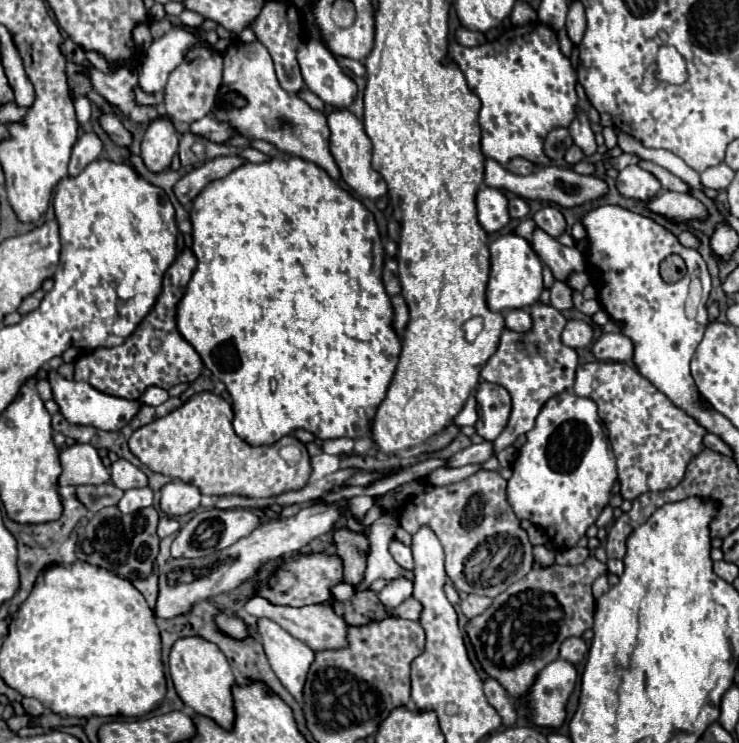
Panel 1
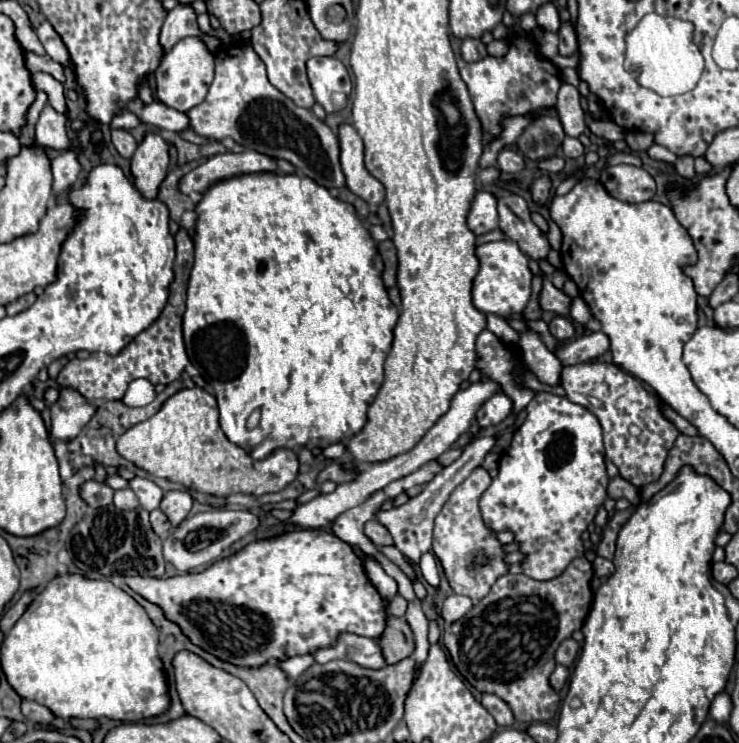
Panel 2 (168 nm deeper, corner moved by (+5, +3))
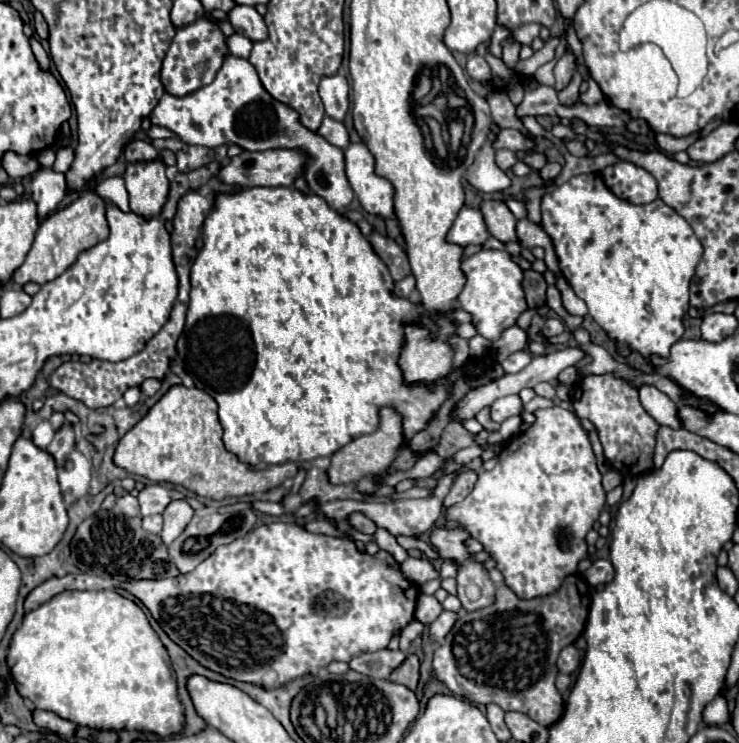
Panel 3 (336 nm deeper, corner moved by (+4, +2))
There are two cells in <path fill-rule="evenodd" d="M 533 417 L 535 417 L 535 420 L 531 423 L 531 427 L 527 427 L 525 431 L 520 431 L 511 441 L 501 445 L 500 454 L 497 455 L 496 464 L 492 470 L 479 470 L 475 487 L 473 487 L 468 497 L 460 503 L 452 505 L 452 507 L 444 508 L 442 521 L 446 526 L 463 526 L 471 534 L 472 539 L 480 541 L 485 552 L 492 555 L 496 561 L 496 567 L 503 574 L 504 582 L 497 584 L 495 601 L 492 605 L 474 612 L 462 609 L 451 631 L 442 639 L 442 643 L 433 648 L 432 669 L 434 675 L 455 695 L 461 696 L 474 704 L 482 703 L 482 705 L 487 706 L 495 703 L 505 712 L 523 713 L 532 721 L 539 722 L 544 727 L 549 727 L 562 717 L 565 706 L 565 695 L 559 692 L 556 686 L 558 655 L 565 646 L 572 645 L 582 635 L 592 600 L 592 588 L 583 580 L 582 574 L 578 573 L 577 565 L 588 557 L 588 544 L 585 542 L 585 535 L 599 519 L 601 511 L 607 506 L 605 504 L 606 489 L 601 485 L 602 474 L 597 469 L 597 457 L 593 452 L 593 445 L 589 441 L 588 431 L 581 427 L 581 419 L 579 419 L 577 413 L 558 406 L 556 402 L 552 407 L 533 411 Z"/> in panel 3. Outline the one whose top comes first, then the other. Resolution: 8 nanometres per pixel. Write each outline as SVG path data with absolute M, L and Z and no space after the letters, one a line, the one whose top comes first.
M558 403L552 407L537 409L533 411L535 420L531 423L531 427L527 427L525 431L520 431L518 435L513 437L511 441L501 445L500 454L497 455L496 464L492 470L479 470L475 487L471 490L468 497L464 498L460 503L452 505L452 507L444 508L442 521L446 526L463 526L471 534L472 539L477 539L484 546L485 552L492 555L496 561L496 567L503 574L504 583L508 588L523 599L532 599L533 597L550 595L562 585L565 577L570 574L578 573L579 562L588 557L588 544L585 542L585 535L593 527L594 523L599 519L601 511L607 508L605 504L606 489L601 485L602 474L597 469L597 457L593 452L593 445L589 441L588 431L581 427L581 419L569 409L558 406Z
M580 573L567 575L559 589L550 595L532 599L517 596L504 582L497 584L494 603L474 612L462 609L451 631L442 639L442 643L433 648L434 675L453 694L474 704L482 703L487 706L495 703L505 712L523 713L544 727L553 725L562 717L565 706L565 695L556 686L556 661L561 650L575 643L582 635L589 616L591 593L591 586L583 580Z

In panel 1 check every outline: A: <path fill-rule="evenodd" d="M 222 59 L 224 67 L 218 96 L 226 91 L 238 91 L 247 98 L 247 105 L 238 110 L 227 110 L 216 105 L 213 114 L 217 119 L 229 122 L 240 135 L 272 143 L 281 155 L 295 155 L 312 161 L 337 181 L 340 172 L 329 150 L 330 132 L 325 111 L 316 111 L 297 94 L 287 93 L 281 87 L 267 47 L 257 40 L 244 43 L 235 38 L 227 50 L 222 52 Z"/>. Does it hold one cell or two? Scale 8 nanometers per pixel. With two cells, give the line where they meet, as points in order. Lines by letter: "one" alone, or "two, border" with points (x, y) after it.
A: one

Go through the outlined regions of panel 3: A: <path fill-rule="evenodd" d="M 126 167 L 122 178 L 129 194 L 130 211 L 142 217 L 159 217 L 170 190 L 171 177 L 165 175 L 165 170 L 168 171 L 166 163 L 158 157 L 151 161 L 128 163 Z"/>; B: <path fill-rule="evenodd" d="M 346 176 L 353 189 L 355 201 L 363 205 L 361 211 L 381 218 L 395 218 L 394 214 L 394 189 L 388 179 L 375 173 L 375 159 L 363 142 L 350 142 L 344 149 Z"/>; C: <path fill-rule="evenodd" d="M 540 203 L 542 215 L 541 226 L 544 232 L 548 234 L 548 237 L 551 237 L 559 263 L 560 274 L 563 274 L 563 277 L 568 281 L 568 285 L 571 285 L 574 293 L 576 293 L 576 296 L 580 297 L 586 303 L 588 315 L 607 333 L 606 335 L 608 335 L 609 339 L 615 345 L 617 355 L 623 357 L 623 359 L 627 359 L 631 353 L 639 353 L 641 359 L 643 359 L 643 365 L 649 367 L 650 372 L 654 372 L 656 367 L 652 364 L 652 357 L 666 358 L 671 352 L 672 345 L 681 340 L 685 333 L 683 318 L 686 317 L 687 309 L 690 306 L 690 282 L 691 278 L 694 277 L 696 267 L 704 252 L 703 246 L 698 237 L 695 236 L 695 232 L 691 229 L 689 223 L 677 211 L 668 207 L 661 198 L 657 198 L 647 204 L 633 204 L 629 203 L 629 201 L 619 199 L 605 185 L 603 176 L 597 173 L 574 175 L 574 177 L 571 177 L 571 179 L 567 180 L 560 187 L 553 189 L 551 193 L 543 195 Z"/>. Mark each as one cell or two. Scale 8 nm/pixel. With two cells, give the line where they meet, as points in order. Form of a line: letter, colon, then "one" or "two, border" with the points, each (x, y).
A: one
B: one
C: one

